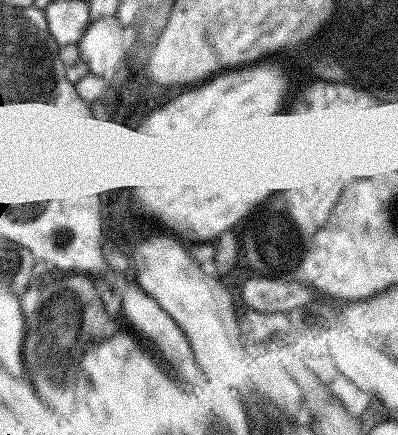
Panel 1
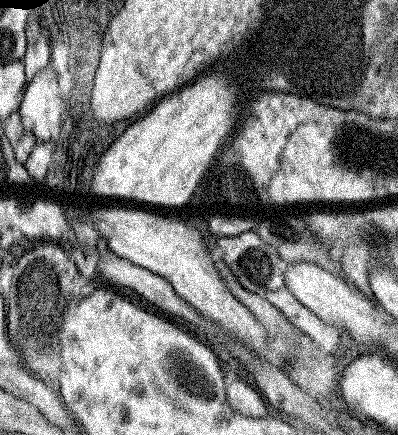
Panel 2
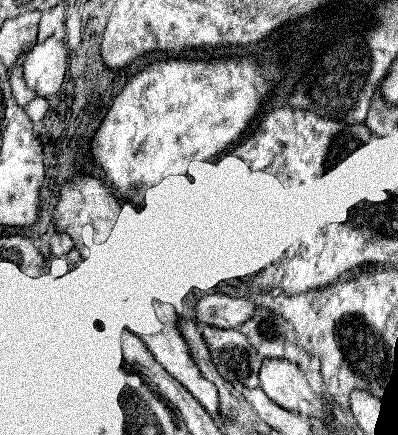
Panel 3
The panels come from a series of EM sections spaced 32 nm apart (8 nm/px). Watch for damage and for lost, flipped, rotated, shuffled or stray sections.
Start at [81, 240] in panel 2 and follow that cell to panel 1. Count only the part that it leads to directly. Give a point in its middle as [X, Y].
[117, 261]

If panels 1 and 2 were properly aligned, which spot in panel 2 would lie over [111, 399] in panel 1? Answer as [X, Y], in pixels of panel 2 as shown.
[98, 347]

